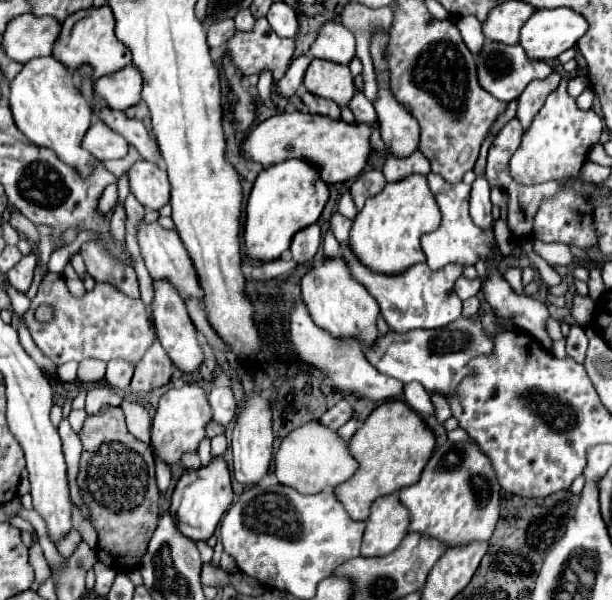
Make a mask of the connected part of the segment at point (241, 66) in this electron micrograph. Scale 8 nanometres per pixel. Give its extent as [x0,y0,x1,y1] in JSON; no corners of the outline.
[228,20,294,80]

